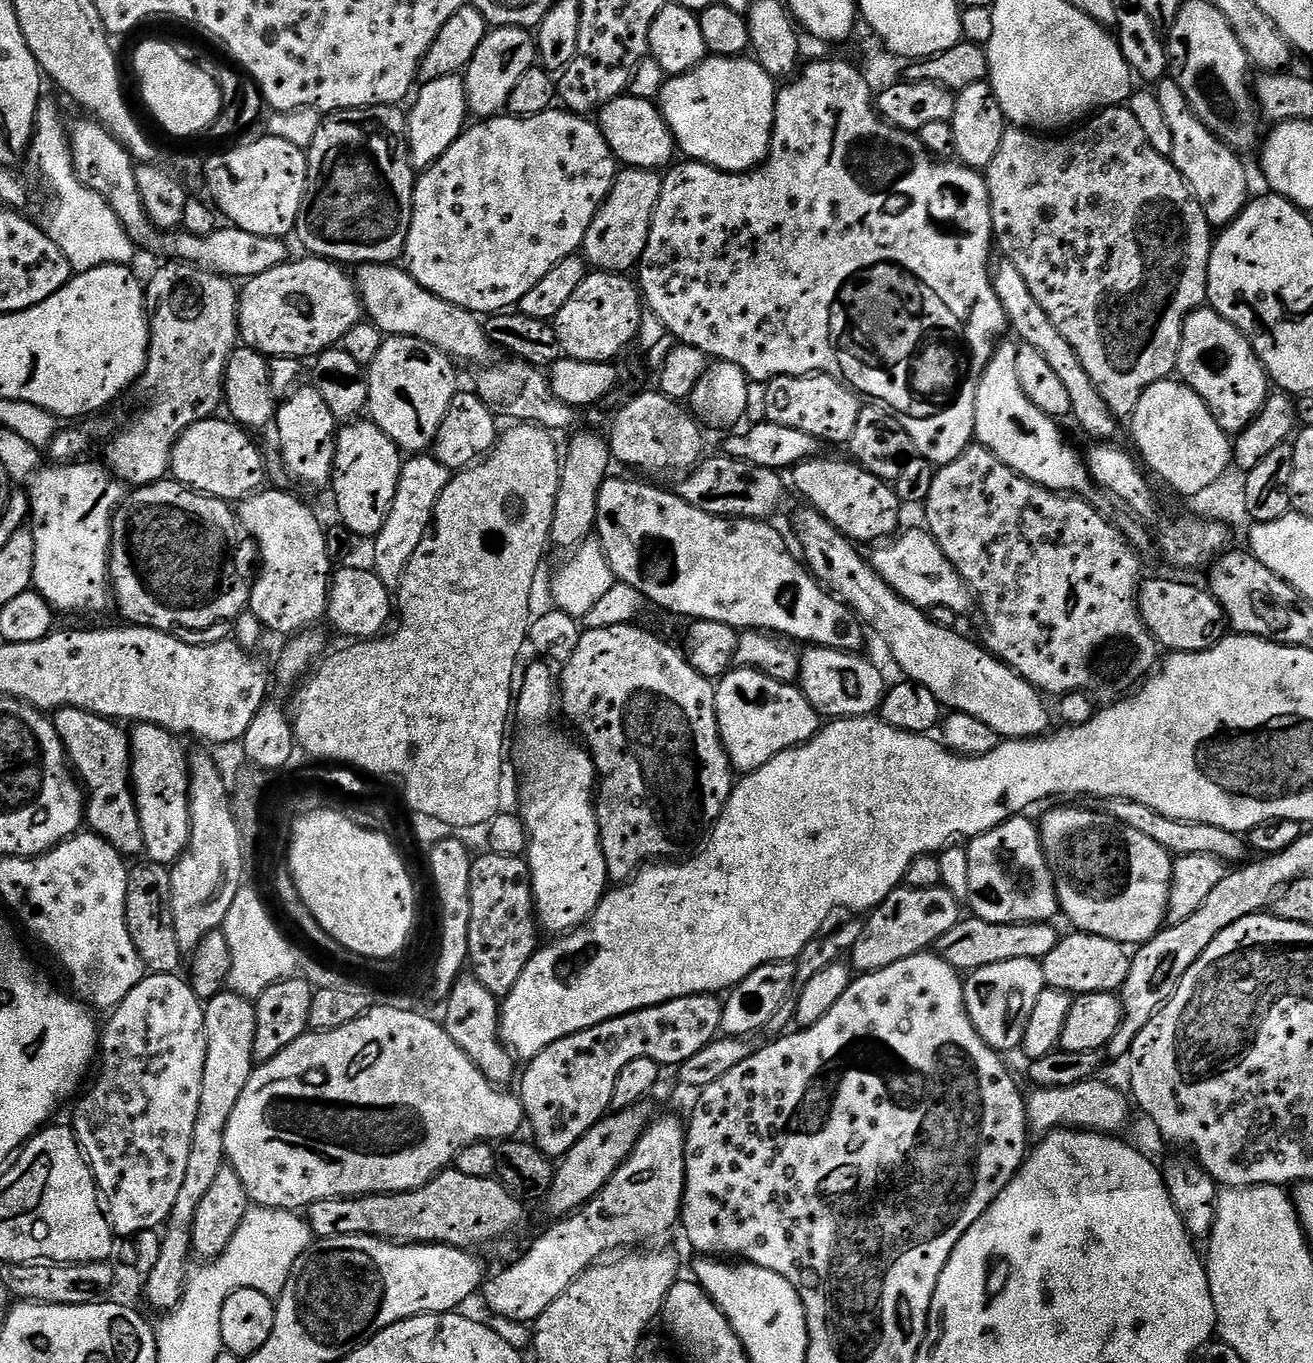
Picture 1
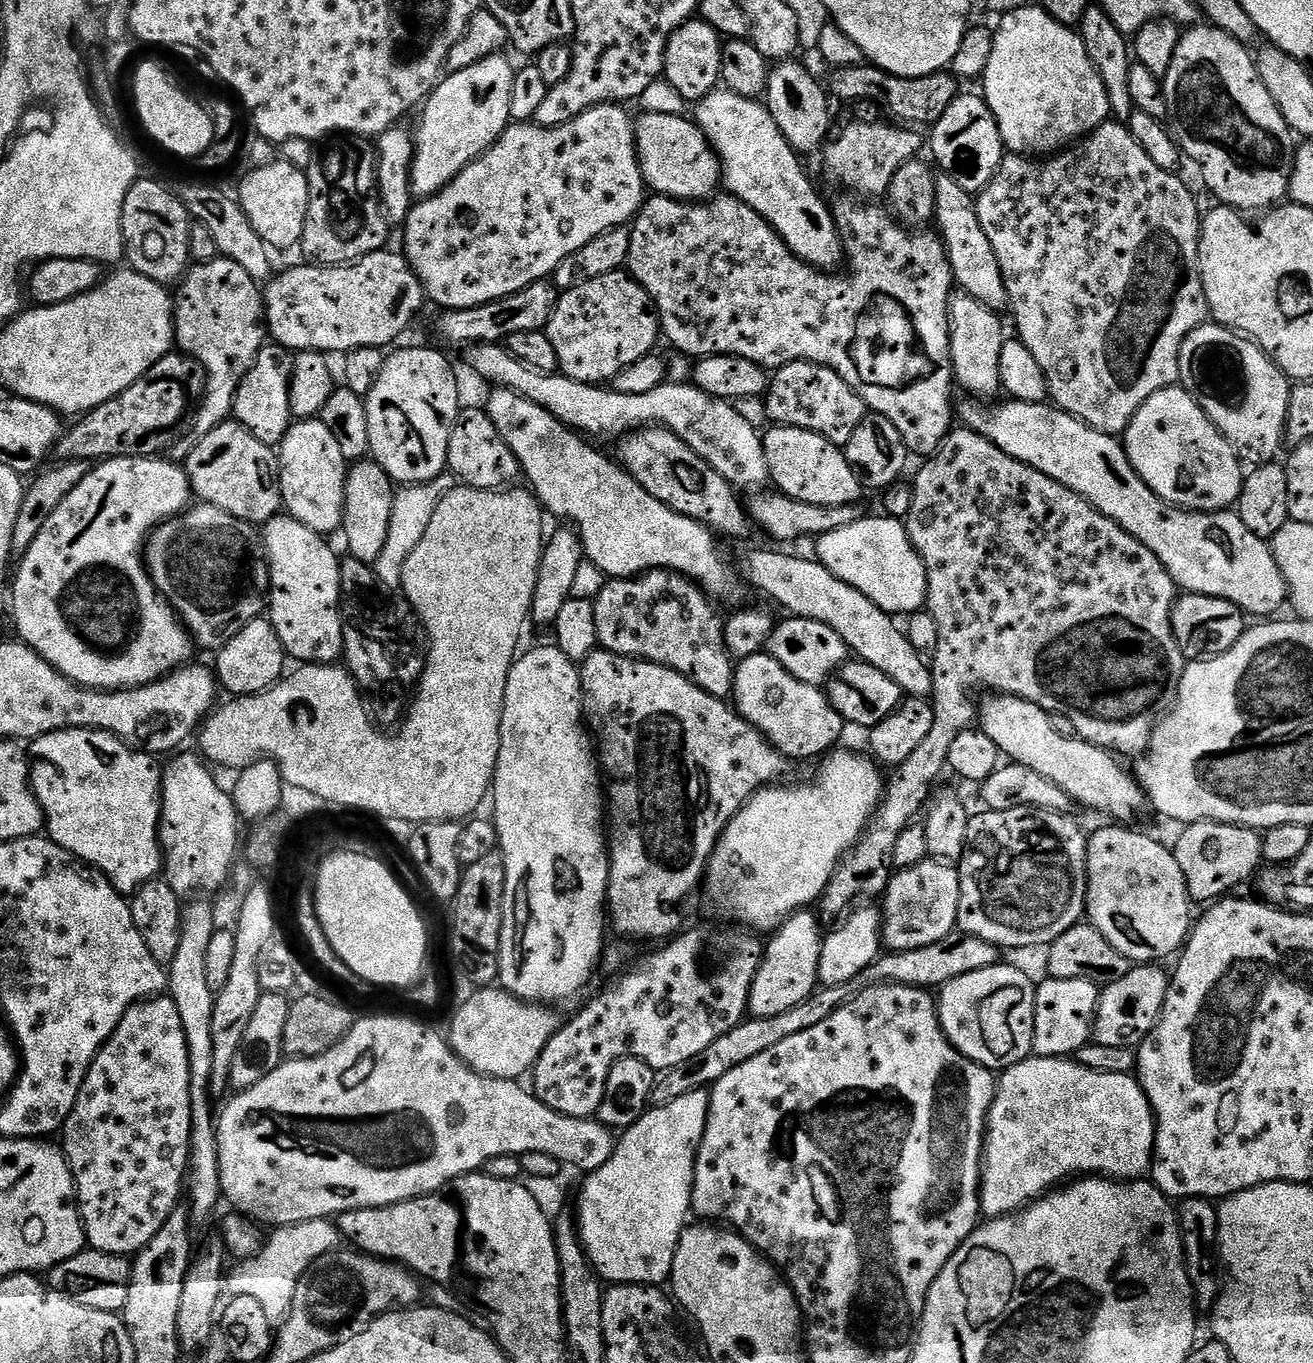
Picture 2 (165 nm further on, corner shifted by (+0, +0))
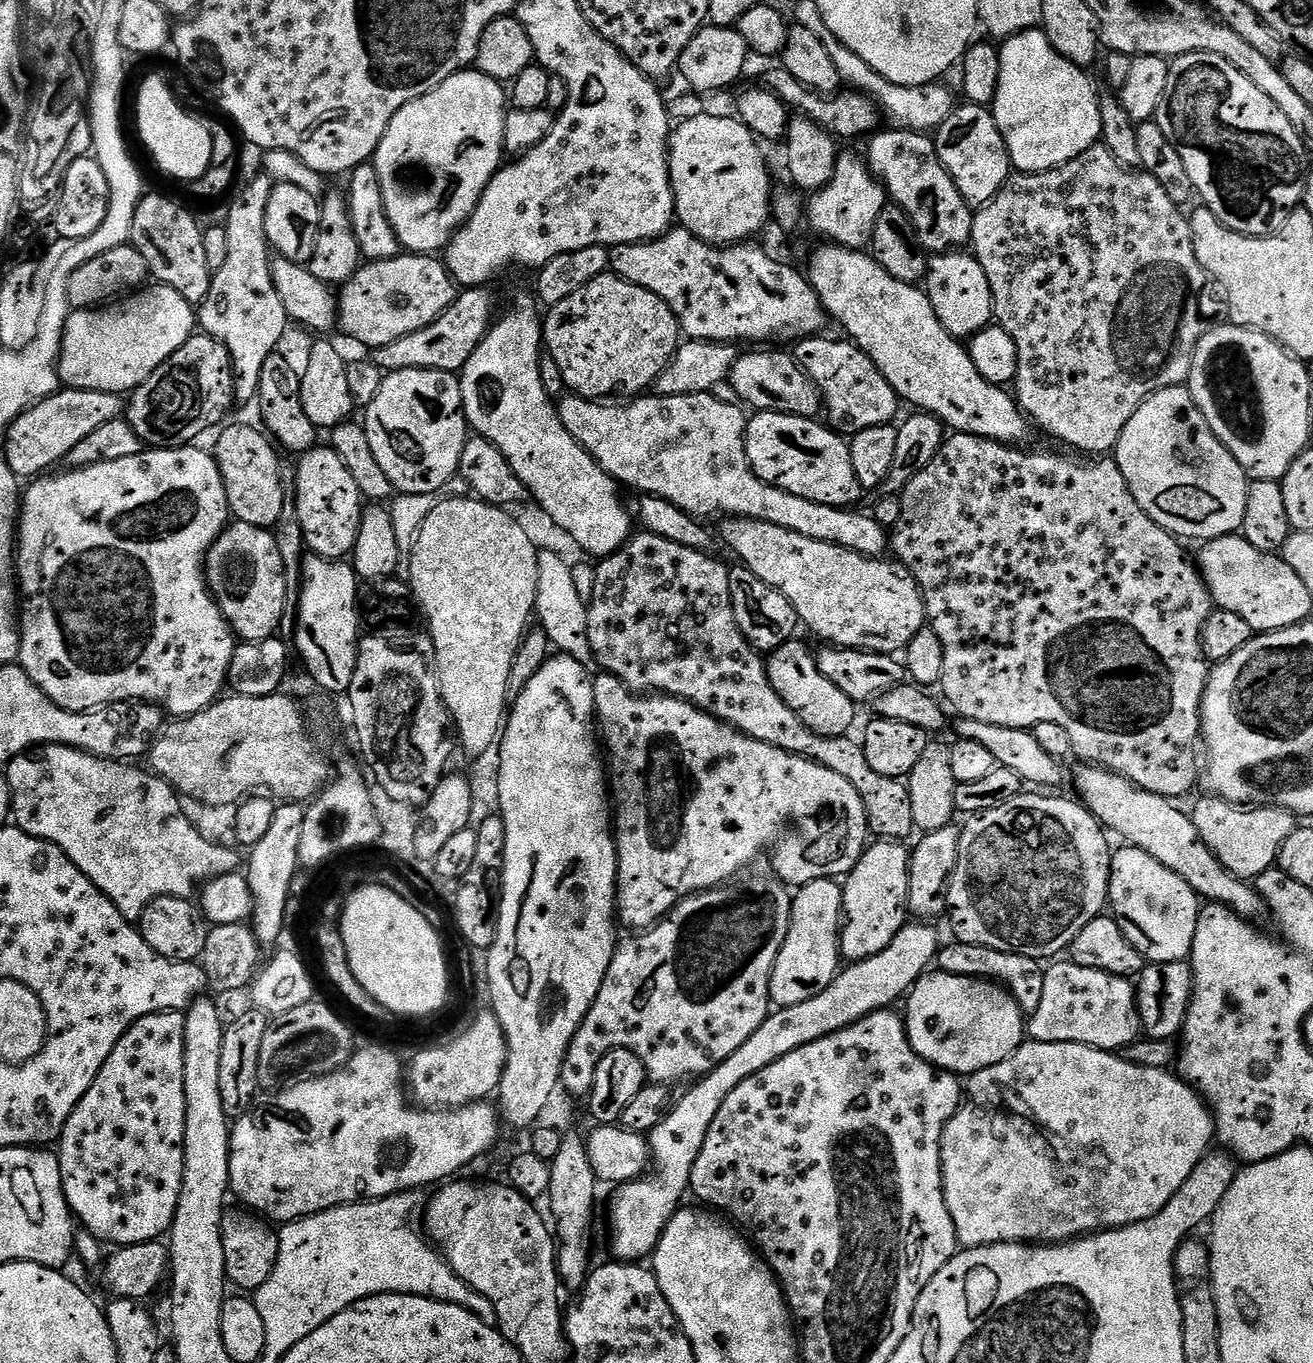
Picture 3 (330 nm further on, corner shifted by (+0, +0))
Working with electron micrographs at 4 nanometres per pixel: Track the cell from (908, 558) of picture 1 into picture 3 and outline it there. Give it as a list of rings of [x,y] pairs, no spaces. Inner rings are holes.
[[[706,392],[689,396],[644,394],[631,402],[624,402],[621,408],[611,408],[608,404],[611,403],[568,394],[559,401],[558,411],[562,426],[566,426],[572,437],[598,462],[598,466],[602,466],[602,470],[606,470],[606,474],[610,474],[625,489],[637,488],[637,493],[664,499],[695,518],[716,516],[770,522],[774,526],[794,530],[794,534],[806,534],[806,538],[837,544],[873,558],[883,557],[889,551],[889,533],[872,514],[863,516],[856,512],[860,510],[831,508],[810,502],[759,480],[748,464],[748,455],[744,449],[744,408],[727,405],[715,394]]]

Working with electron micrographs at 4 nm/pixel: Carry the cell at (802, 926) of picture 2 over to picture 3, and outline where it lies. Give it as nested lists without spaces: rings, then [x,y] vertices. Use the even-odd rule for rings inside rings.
[[[835,879],[815,880],[809,884],[799,885],[792,897],[792,917],[790,930],[786,934],[786,942],[782,942],[782,950],[778,950],[778,958],[774,962],[774,970],[770,978],[770,994],[776,1008],[798,1006],[798,1002],[806,1002],[814,998],[814,994],[822,994],[834,982],[841,971],[840,930],[844,915],[844,889]]]

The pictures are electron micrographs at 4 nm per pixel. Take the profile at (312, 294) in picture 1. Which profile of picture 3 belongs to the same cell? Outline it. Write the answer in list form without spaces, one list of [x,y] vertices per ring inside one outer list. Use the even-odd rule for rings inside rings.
[[[401,254],[389,260],[365,263],[338,292],[338,328],[352,340],[365,344],[368,350],[398,342],[406,334],[414,334],[434,322],[455,302],[458,285],[448,272],[443,259],[432,254]]]

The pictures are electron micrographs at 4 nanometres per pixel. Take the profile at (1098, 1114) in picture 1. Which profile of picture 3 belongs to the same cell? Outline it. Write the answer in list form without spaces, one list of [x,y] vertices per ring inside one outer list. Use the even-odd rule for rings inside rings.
[[[1025,1042],[1021,1044],[1020,1049],[1018,1049],[1018,1051],[1010,1058],[1006,1058],[994,1066],[983,1068],[982,1071],[974,1073],[967,1081],[966,1099],[961,1103],[960,1111],[957,1112],[956,1117],[948,1123],[942,1136],[942,1146],[940,1147],[942,1186],[944,1187],[946,1206],[950,1210],[950,1216],[954,1218],[957,1241],[959,1241],[964,1248],[981,1248],[987,1244],[1019,1244],[1021,1242],[1043,1242],[1045,1245],[1051,1246],[1089,1234],[1103,1232],[1110,1228],[1125,1228],[1126,1226],[1137,1224],[1148,1218],[1154,1218],[1154,1216],[1170,1202],[1170,1198],[1174,1198],[1174,1194],[1178,1194],[1178,1190],[1182,1190],[1182,1182],[1186,1182],[1186,1178],[1190,1178],[1190,1174],[1194,1174],[1198,1162],[1203,1156],[1208,1155],[1215,1140],[1216,1121],[1213,1117],[1212,1109],[1205,1104],[1203,1096],[1201,1096],[1195,1088],[1191,1088],[1186,1081],[1180,1079],[1179,1075],[1173,1074],[1171,1071],[1163,1068],[1134,1066],[1130,1062],[1126,1062],[1123,1055],[1103,1052],[1102,1050],[1091,1048],[1085,1044],[1038,1044],[1035,1042]]]

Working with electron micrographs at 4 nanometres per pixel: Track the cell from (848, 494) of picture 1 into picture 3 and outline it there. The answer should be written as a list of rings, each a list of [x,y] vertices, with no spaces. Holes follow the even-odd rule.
[[[756,412],[744,430],[744,449],[753,474],[762,482],[786,490],[798,498],[831,508],[851,509],[860,500],[862,489],[854,474],[850,444],[819,419],[777,412]]]

